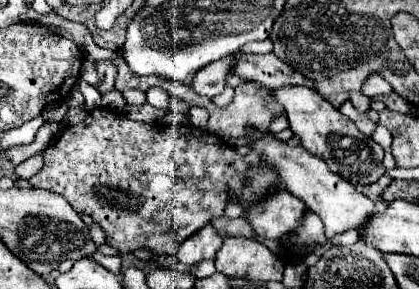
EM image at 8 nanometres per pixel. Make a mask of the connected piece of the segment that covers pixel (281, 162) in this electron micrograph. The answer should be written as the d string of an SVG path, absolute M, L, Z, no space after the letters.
M267 132L267 136L245 136L245 138L253 140L255 142L253 148L261 150L263 158L275 166L275 172L279 174L283 188L287 192L299 196L307 204L307 208L323 220L327 240L337 234L343 234L347 230L355 230L355 232L363 234L369 218L377 212L373 200L369 200L367 196L357 192L353 184L343 180L339 174L331 172L321 158L311 156L305 148L291 148L291 146L287 146L287 142L277 140L271 132Z

